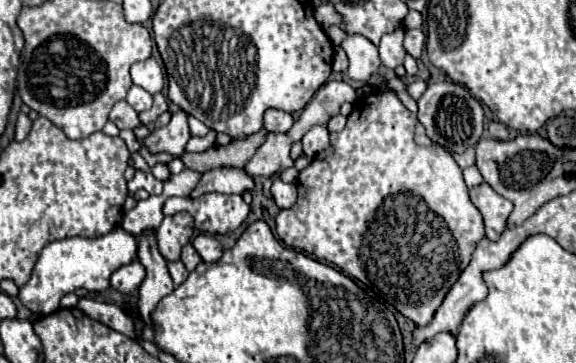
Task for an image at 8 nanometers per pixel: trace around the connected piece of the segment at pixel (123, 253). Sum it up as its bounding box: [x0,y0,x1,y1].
[20,226,138,314]

